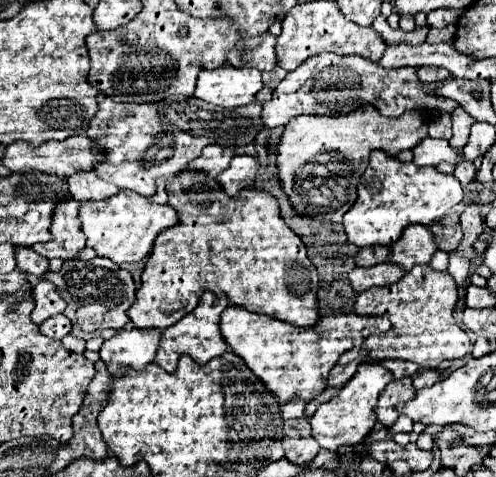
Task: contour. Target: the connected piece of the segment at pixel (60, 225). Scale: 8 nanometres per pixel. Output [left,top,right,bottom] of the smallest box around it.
[33,197,85,259]

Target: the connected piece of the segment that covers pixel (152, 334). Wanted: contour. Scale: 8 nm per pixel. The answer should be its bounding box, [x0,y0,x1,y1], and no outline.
[99,329,161,375]

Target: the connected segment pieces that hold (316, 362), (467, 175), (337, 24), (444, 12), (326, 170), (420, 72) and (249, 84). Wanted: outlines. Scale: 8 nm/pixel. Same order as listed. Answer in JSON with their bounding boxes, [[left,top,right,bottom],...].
[[219,305,391,403],[455,149,475,187],[277,1,387,71],[427,9,459,29],[277,105,429,223],[417,67,449,83],[195,65,263,109]]

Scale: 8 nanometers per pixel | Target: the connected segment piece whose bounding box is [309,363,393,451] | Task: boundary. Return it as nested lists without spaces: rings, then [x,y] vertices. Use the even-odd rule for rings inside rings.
[[[361,363],[357,367],[357,373],[351,377],[349,383],[345,383],[339,395],[335,395],[327,403],[321,403],[315,415],[309,419],[313,427],[313,437],[317,439],[317,443],[329,451],[337,451],[339,445],[361,443],[377,421],[373,409],[377,405],[379,393],[385,389],[389,381],[393,381],[393,375],[381,363]]]

